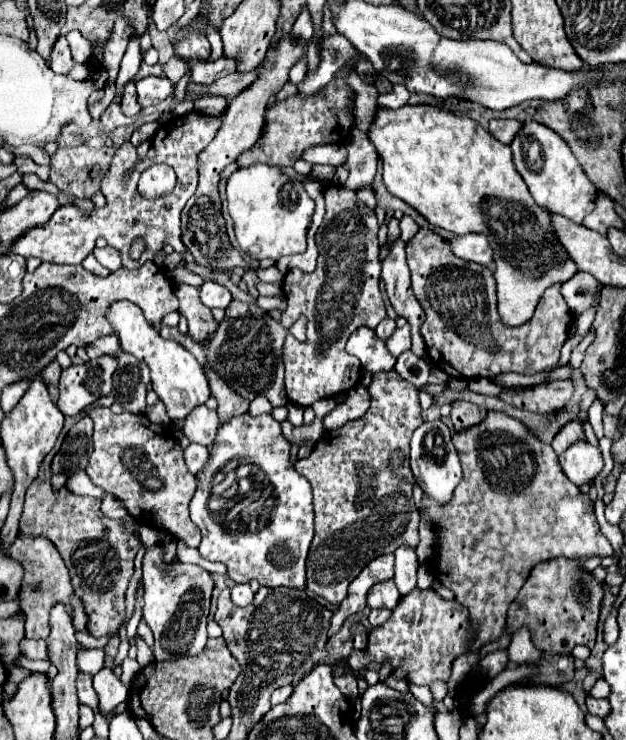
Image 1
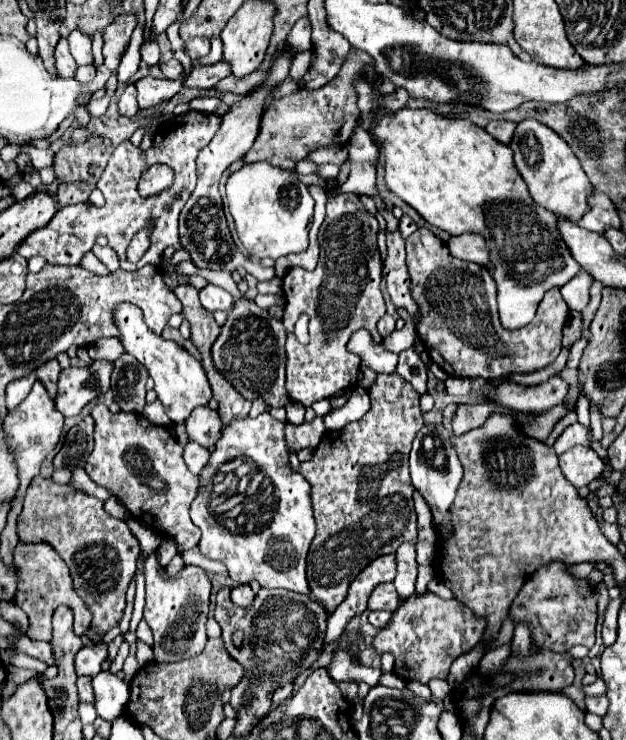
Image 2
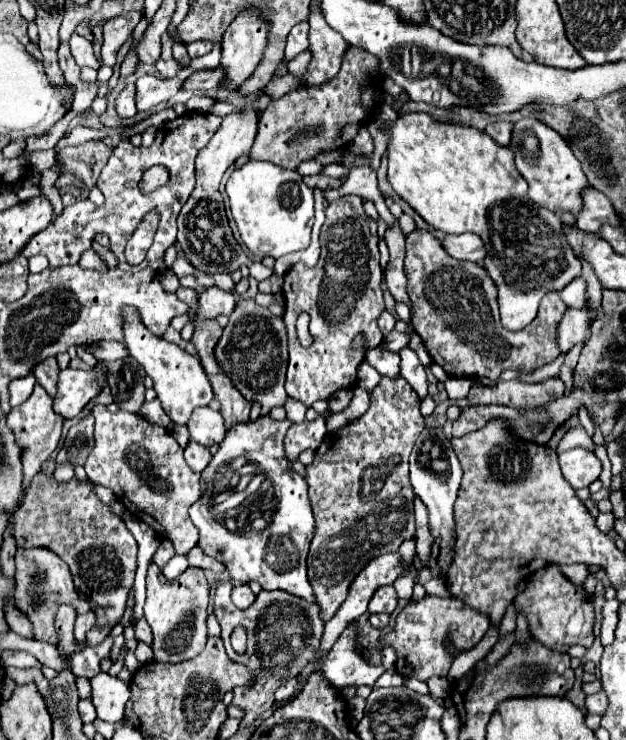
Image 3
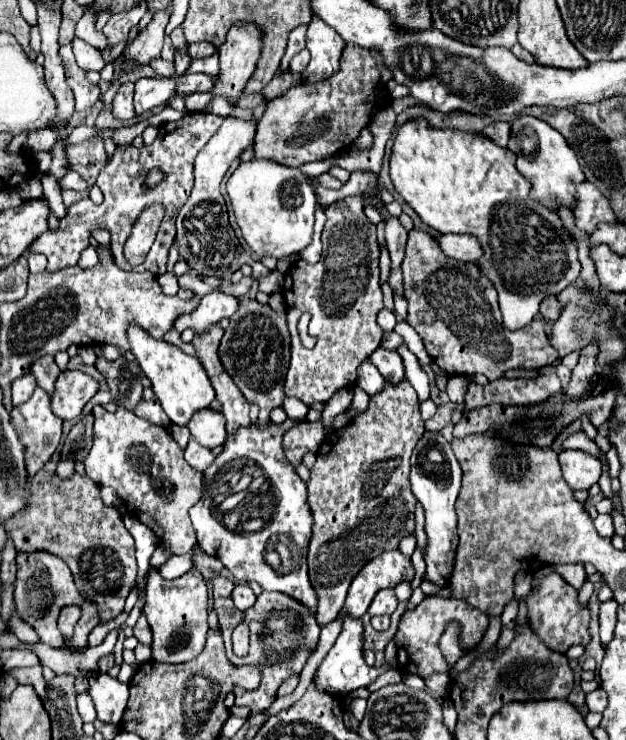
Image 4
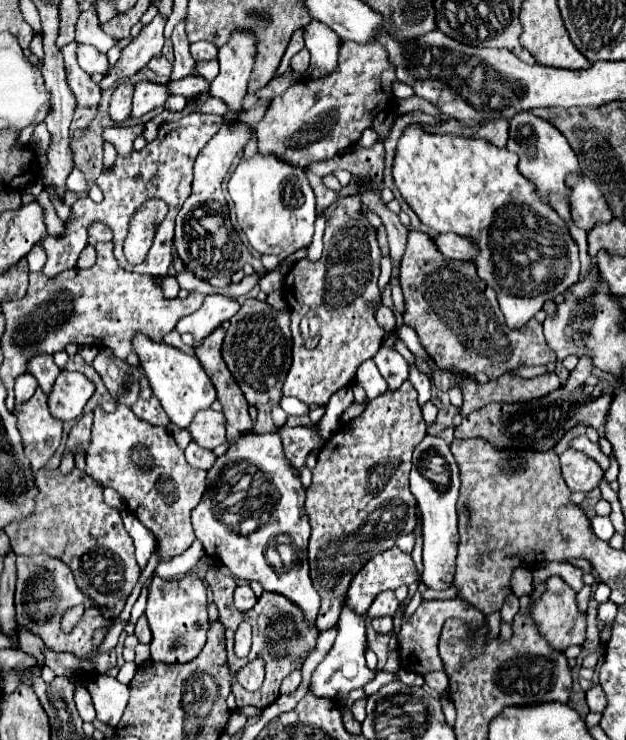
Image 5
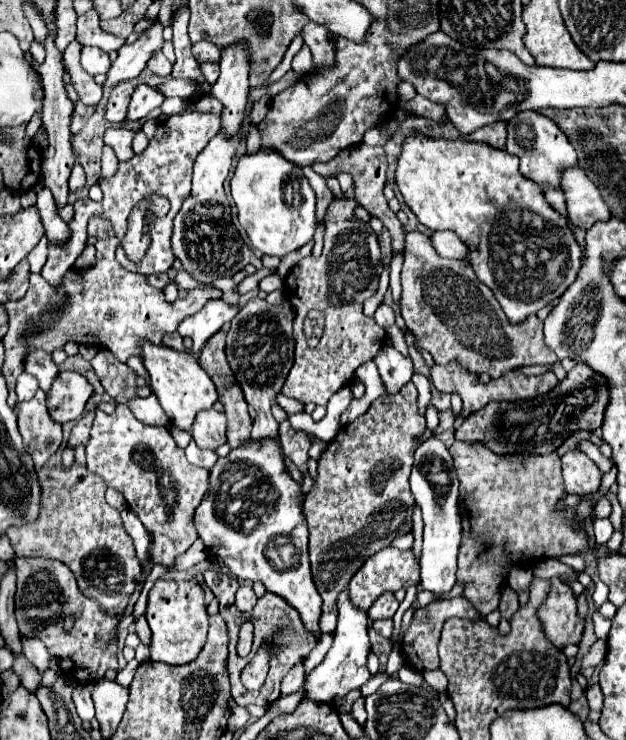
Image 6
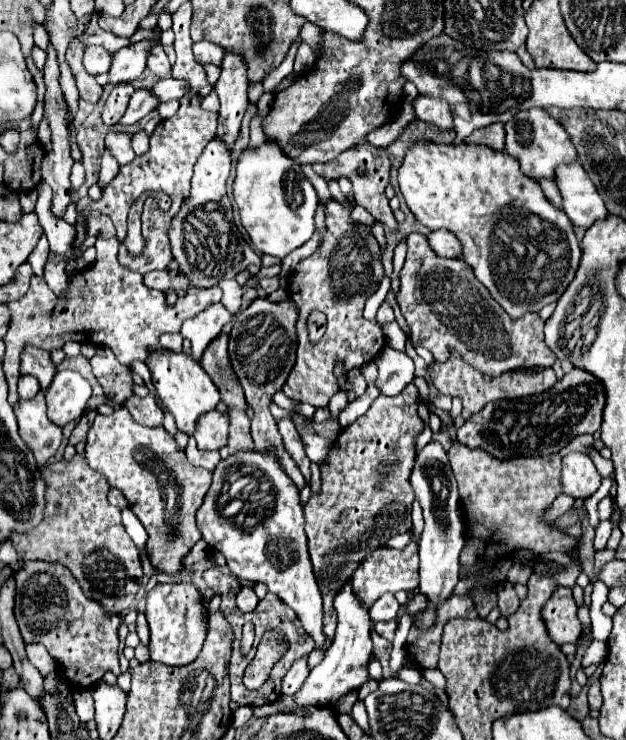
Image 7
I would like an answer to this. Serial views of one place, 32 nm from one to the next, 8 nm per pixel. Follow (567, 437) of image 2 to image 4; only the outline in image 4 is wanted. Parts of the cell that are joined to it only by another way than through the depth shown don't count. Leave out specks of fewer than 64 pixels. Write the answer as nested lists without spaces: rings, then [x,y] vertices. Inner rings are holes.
[[[578,432],[578,434],[570,436],[570,438],[564,442],[564,448],[584,450],[584,452],[588,452],[588,454],[590,454],[590,456],[594,456],[594,458],[598,458],[598,460],[604,464],[604,460],[600,458],[600,448],[598,448],[598,446],[596,446],[596,442],[592,442],[584,432]]]

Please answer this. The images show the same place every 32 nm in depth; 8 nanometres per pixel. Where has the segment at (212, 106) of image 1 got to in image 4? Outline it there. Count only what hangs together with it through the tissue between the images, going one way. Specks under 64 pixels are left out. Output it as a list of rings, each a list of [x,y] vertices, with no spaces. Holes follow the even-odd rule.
[[[192,94],[186,98],[186,108],[188,110],[202,110],[210,102],[212,94]]]

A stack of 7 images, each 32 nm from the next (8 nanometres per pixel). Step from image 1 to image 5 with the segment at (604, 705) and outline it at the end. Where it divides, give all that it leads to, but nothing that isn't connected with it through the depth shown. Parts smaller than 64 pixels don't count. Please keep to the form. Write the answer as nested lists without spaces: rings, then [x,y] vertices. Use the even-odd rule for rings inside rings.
[[[594,684],[594,686],[586,692],[586,702],[588,702],[588,706],[590,706],[592,712],[602,712],[602,710],[604,710],[606,700],[604,700],[604,692],[602,692],[602,688],[600,688],[598,684]]]

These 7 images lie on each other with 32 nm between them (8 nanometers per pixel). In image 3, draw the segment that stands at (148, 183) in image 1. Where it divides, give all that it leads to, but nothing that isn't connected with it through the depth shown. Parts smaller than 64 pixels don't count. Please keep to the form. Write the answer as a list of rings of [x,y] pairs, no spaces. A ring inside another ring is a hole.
[[[152,166],[144,174],[140,188],[142,188],[142,192],[154,192],[156,188],[164,186],[166,182],[168,182],[168,170],[166,168],[160,168],[160,166]]]

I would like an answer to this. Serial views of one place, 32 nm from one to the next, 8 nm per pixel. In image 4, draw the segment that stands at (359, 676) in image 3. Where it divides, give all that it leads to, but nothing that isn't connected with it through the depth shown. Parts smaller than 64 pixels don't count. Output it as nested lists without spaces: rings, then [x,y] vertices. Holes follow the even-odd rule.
[[[344,616],[344,620],[342,620],[342,632],[340,632],[336,644],[334,644],[332,650],[326,654],[326,658],[322,660],[322,664],[318,666],[318,670],[316,670],[316,674],[314,674],[316,690],[328,692],[328,694],[332,694],[334,698],[344,698],[344,696],[348,696],[352,690],[362,688],[362,686],[368,686],[370,682],[374,682],[380,672],[397,668],[397,658],[380,668],[368,666],[368,664],[364,662],[364,656],[362,656],[362,650],[364,650],[362,644],[364,644],[364,624],[362,624],[362,620],[360,620],[360,618],[352,618],[352,616]]]

